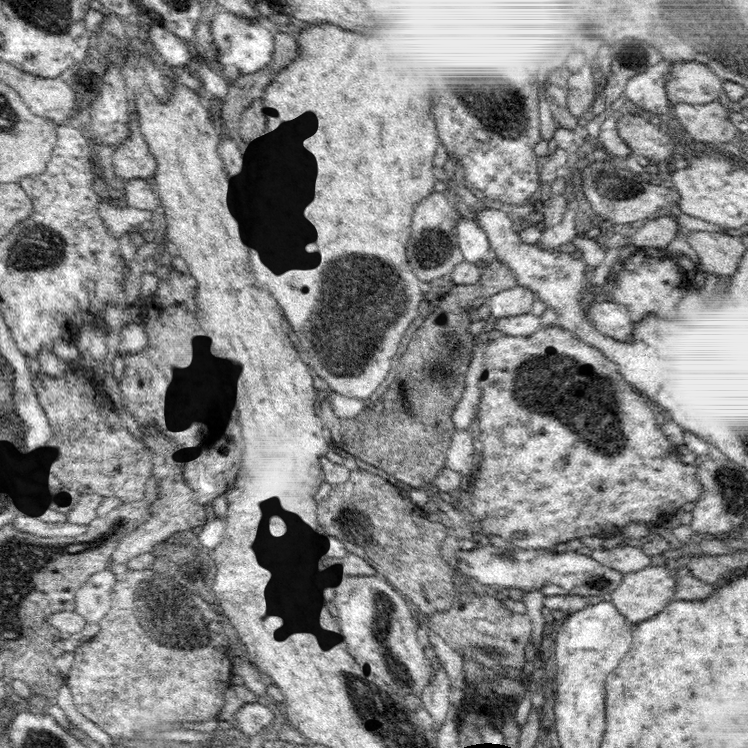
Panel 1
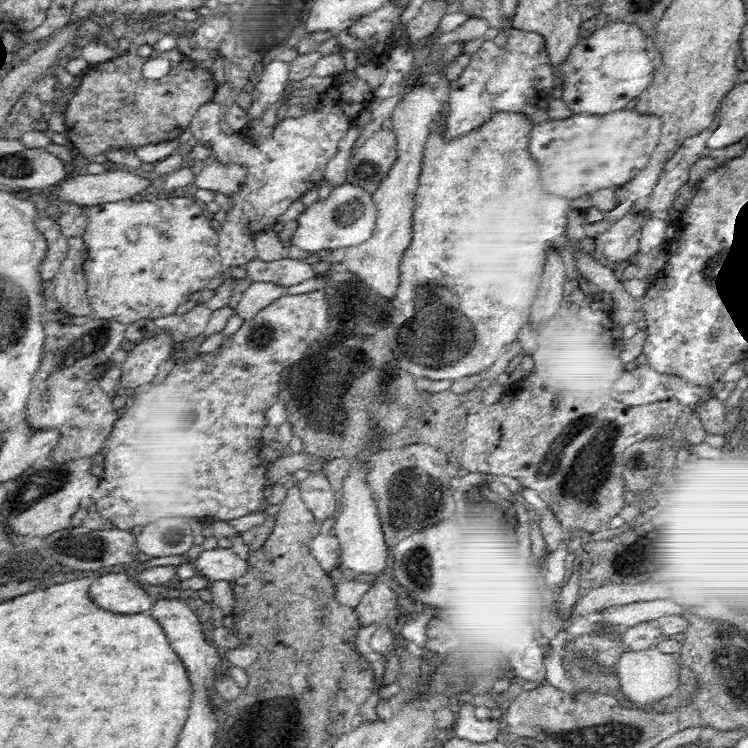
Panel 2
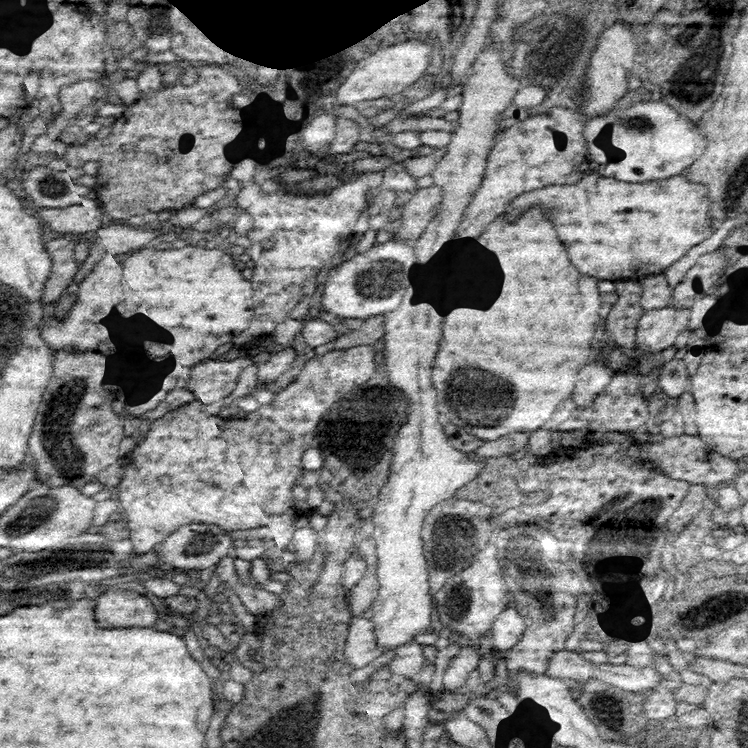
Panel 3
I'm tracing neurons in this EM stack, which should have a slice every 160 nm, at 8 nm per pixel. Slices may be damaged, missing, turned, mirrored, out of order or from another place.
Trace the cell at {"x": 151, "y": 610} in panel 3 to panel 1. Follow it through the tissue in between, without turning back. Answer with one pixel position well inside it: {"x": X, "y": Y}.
{"x": 642, "y": 595}

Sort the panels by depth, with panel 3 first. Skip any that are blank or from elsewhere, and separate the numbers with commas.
3, 2, 1

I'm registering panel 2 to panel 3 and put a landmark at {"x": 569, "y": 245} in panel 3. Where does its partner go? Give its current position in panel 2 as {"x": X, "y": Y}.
{"x": 540, "y": 167}

